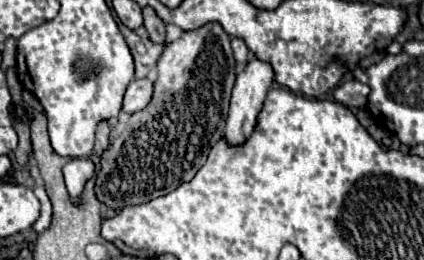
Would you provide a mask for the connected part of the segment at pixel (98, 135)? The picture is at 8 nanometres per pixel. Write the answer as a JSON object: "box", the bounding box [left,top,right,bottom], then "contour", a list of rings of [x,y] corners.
{"box":[88,123,108,169],"contour":[[[100,123],[100,127],[97,127],[95,133],[94,149],[88,155],[88,159],[92,159],[98,169],[100,169],[100,157],[106,147],[108,147],[108,123]]]}

